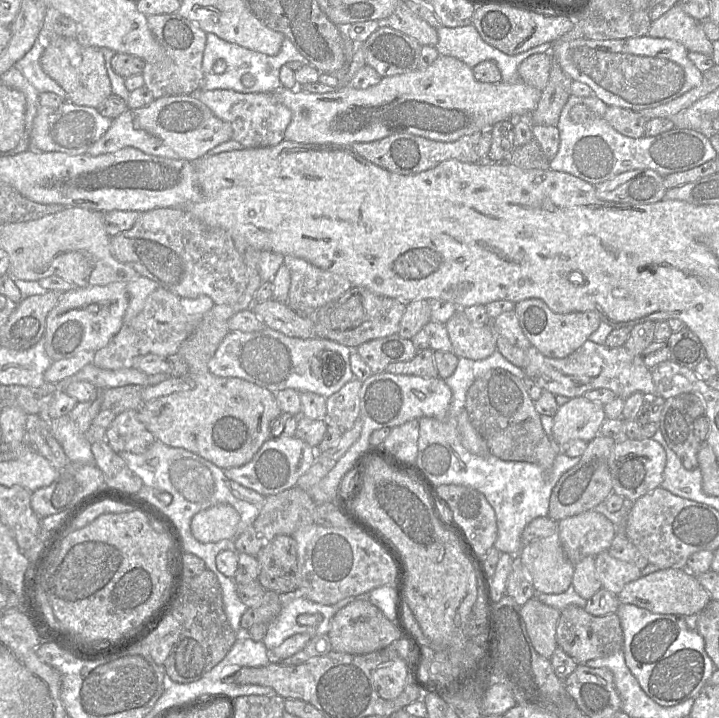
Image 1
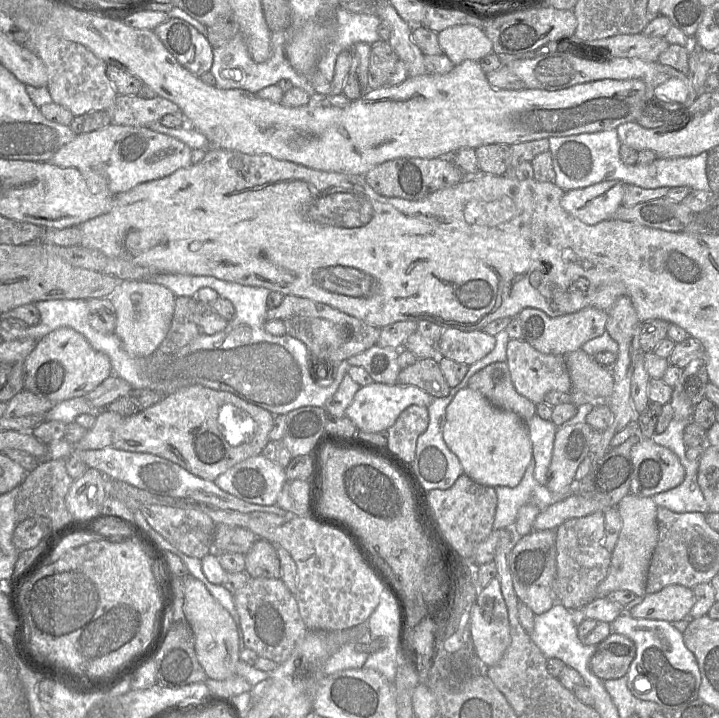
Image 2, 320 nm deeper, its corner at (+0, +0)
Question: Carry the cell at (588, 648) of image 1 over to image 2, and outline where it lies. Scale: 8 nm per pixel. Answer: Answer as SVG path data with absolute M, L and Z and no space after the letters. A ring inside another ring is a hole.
M611 632L590 659L590 669L601 680L625 676L636 655L634 642L621 634Z

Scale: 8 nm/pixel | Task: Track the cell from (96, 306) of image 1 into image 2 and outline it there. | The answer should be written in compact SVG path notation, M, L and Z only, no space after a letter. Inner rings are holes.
M61 327L40 339L24 363L24 389L33 394L60 403L87 396L112 375L109 357L95 350L79 332Z

